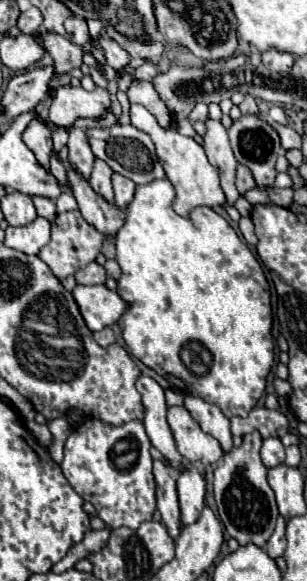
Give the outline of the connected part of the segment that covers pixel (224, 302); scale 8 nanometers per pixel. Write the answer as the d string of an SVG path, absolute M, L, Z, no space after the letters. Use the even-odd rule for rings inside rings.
M154 180L152 184L144 184L144 186L138 186L136 188L136 196L132 200L132 204L128 204L126 208L126 222L124 226L118 230L116 234L116 262L120 264L122 268L122 276L118 280L118 294L130 302L130 308L128 312L122 316L122 328L124 328L124 340L130 348L130 352L140 360L144 362L148 368L152 368L154 372L162 374L174 388L186 392L186 394L192 394L192 396L200 396L202 400L210 402L210 404L216 404L222 414L226 418L232 418L232 416L248 416L248 412L256 406L256 402L260 400L260 396L264 394L264 388L266 388L266 378L270 374L270 368L274 364L274 340L272 340L272 306L270 306L270 284L256 260L256 256L250 252L250 248L246 246L246 242L242 242L238 238L238 234L234 232L234 228L218 214L214 212L212 208L206 208L206 206L200 206L200 208L194 208L192 210L192 216L190 218L182 218L174 212L172 208L172 202L176 198L176 192L172 188L172 184L168 180ZM186 342L202 342L214 356L214 364L210 368L210 372L202 378L194 376L190 370L186 370L186 366L182 364L180 360L180 350Z

